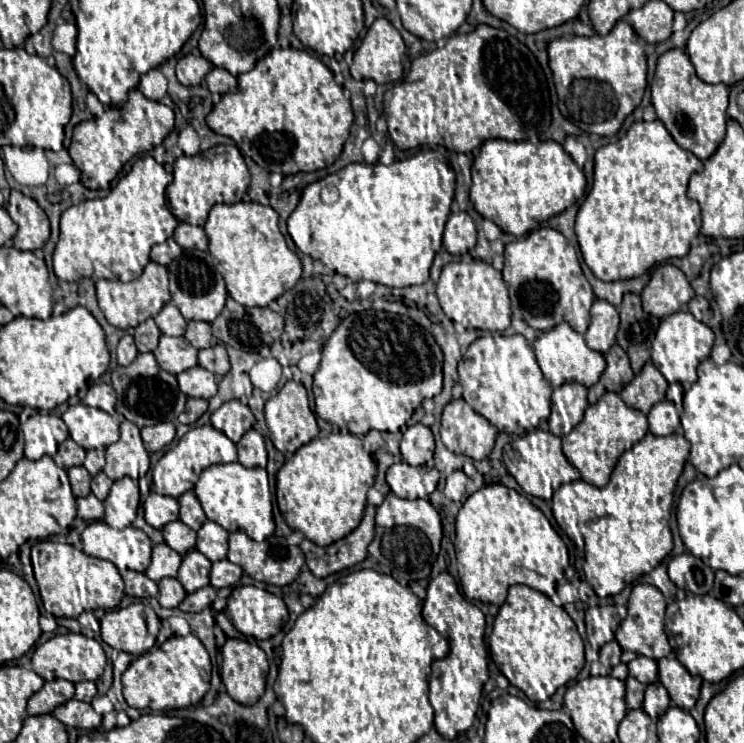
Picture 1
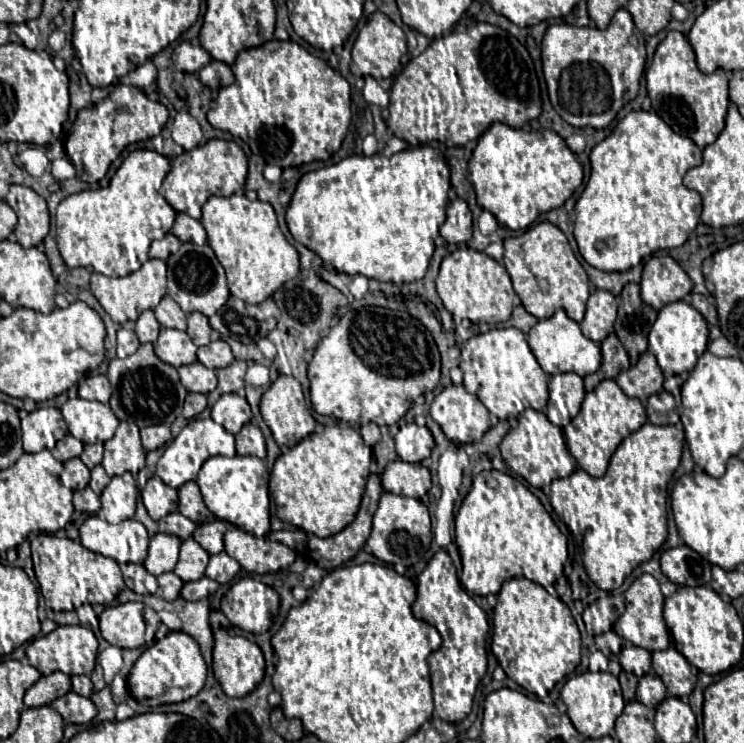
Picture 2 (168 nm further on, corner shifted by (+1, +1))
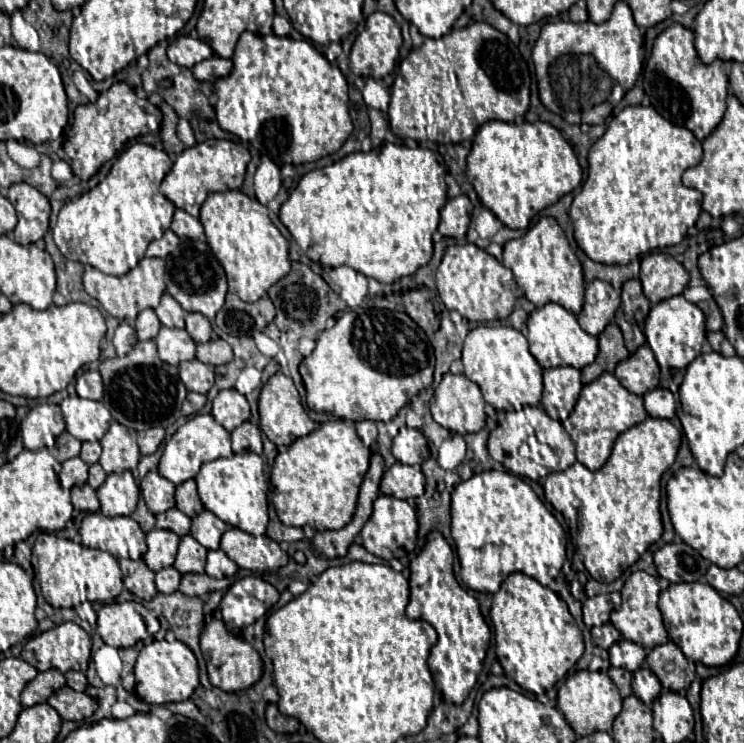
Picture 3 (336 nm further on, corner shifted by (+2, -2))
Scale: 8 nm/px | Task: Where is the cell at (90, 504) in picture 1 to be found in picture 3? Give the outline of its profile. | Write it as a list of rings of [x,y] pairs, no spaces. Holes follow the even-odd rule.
[[[88,484],[76,486],[76,488],[72,490],[72,506],[74,506],[78,512],[98,512],[98,510],[100,510],[96,492],[94,492]]]

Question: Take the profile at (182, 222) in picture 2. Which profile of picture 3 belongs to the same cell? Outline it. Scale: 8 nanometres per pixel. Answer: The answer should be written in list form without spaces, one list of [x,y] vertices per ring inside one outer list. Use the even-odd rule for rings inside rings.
[[[176,210],[170,230],[180,236],[180,238],[190,238],[190,240],[198,240],[204,234],[204,228],[200,224],[198,218],[192,218],[190,214],[186,214],[184,210]]]

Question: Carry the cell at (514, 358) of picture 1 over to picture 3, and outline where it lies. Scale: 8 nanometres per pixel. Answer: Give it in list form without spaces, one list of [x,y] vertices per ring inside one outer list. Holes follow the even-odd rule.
[[[496,326],[496,328],[474,328],[464,342],[464,376],[472,380],[480,390],[484,400],[494,406],[496,410],[522,410],[522,406],[538,406],[542,398],[542,368],[538,366],[536,358],[528,350],[528,340],[522,336],[522,332],[510,328],[510,326]]]

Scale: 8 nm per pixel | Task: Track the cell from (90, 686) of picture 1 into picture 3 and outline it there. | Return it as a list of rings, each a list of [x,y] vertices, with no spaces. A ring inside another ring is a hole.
[[[74,670],[66,672],[66,684],[68,684],[72,690],[76,690],[76,692],[84,692],[86,686],[88,686],[86,676],[84,676],[82,672],[74,672]]]

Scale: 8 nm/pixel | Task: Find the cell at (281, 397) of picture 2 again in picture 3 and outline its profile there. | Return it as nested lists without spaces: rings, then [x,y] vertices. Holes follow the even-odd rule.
[[[282,372],[274,374],[260,392],[260,430],[276,446],[290,446],[294,440],[310,434],[314,428],[316,428],[316,422],[308,418],[292,378],[284,376]]]

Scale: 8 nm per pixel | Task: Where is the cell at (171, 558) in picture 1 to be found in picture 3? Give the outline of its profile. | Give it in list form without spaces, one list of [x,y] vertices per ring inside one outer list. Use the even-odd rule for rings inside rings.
[[[154,528],[152,532],[146,534],[146,544],[148,552],[144,554],[144,562],[150,570],[158,572],[162,568],[168,568],[176,560],[176,550],[180,544],[180,536],[174,534],[172,530],[158,530]]]

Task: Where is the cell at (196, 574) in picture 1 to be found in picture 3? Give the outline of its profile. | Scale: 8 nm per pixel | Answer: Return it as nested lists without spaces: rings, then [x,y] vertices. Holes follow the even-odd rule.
[[[186,534],[186,536],[182,538],[182,542],[180,542],[174,568],[176,568],[180,574],[188,574],[188,572],[198,574],[198,572],[204,572],[206,554],[208,554],[208,550],[206,550],[204,546],[200,546],[190,534]]]

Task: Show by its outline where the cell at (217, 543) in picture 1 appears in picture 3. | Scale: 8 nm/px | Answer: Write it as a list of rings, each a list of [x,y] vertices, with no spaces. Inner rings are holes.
[[[204,510],[202,514],[198,514],[192,520],[192,528],[190,534],[206,548],[206,550],[218,550],[220,548],[220,538],[226,532],[226,524],[216,518],[212,512]]]

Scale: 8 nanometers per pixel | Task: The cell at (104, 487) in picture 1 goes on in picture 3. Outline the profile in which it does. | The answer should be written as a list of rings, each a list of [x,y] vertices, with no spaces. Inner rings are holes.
[[[92,464],[92,466],[90,466],[88,484],[96,490],[96,488],[100,488],[100,486],[104,484],[104,480],[106,480],[106,472],[102,470],[102,466],[100,466],[100,464]]]

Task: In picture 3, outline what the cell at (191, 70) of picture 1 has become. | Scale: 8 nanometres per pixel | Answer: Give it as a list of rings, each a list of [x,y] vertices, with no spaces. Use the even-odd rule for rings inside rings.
[[[180,36],[176,40],[170,42],[168,46],[168,58],[184,68],[192,68],[194,64],[210,58],[214,52],[210,50],[208,44],[204,44],[202,40],[194,40],[190,36]]]

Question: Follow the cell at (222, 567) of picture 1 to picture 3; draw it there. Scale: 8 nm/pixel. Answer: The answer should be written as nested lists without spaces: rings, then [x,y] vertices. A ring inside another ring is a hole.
[[[214,550],[208,552],[208,564],[206,564],[206,574],[212,578],[230,578],[238,572],[238,566],[222,552]]]

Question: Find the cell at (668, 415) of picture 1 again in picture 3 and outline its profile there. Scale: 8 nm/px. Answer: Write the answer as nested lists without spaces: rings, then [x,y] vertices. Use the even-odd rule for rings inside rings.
[[[654,388],[652,392],[644,394],[644,408],[652,418],[674,418],[676,416],[676,404],[674,396],[666,388]]]

